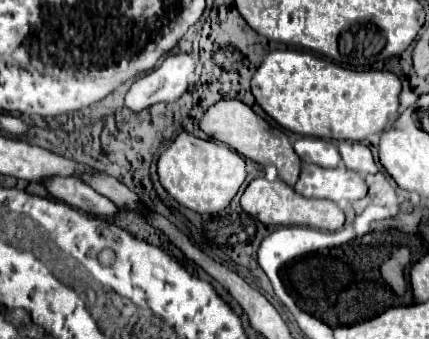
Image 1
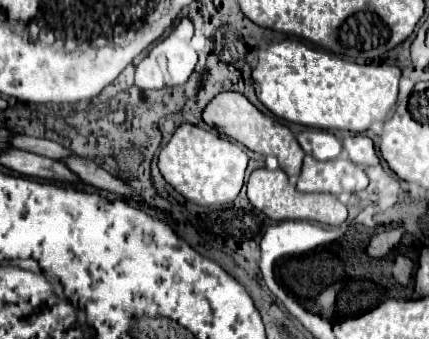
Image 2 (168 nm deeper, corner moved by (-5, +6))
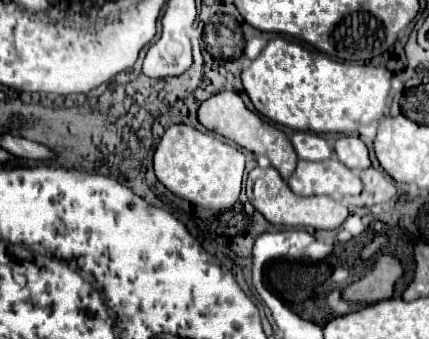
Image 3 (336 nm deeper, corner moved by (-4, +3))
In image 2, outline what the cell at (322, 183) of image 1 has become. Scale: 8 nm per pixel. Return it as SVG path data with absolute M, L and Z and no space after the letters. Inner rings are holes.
M305 156L303 170L297 178L297 188L301 192L359 192L367 186L367 174L361 166L353 164L347 156L335 160L315 160Z

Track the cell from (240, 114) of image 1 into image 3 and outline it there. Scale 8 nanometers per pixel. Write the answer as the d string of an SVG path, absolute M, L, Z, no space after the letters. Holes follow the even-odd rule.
M220 91L216 95L212 95L210 99L206 99L200 107L198 107L198 121L208 129L208 131L216 131L222 137L234 141L236 145L252 151L252 153L262 153L270 159L272 167L276 167L280 171L280 175L288 181L292 171L296 169L298 163L298 155L292 147L292 143L288 141L286 133L282 133L280 129L276 129L272 123L260 119L256 113L252 113L244 101L240 99L240 95L232 93L232 91Z

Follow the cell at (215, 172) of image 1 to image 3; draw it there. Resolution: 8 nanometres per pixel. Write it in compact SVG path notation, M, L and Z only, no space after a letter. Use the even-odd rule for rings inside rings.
M170 125L154 151L154 171L158 181L172 191L204 209L228 209L238 201L242 175L244 175L244 153L236 147L202 133L188 125Z

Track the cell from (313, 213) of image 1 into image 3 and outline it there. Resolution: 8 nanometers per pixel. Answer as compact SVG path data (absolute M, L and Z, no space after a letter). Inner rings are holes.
M274 167L252 169L246 179L246 195L250 203L272 223L286 227L314 227L314 229L338 229L348 217L348 209L332 197L300 197L292 193L288 183Z

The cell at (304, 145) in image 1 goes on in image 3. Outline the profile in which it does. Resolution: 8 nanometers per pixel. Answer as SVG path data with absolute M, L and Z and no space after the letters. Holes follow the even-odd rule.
M302 131L294 133L292 145L298 157L306 161L322 161L332 155L332 147L320 135L314 135L314 133L302 133Z

